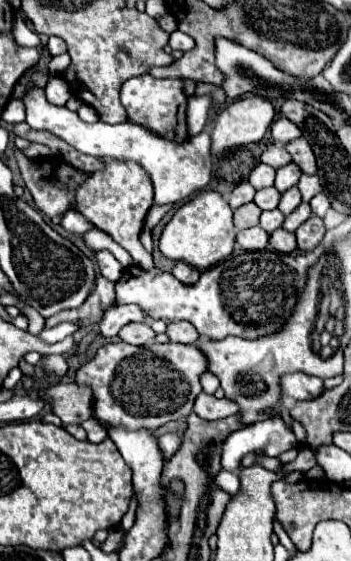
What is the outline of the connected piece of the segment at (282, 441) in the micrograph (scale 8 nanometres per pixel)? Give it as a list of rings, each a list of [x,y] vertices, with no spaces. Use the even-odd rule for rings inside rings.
[[[280,416],[242,426],[226,436],[222,444],[222,468],[230,472],[240,470],[240,462],[250,452],[262,452],[264,456],[278,456],[290,448],[296,448],[298,440]]]

